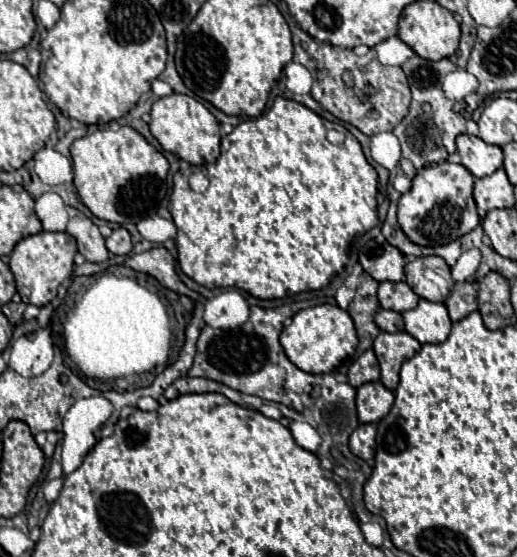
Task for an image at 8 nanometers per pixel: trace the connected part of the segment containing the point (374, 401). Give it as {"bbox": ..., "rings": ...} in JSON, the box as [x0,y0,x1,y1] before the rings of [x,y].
{"bbox":[357,381,393,423],"rings":[[[381,381],[365,383],[357,389],[357,413],[361,423],[375,423],[383,419],[393,405],[393,391],[385,389]]]}

